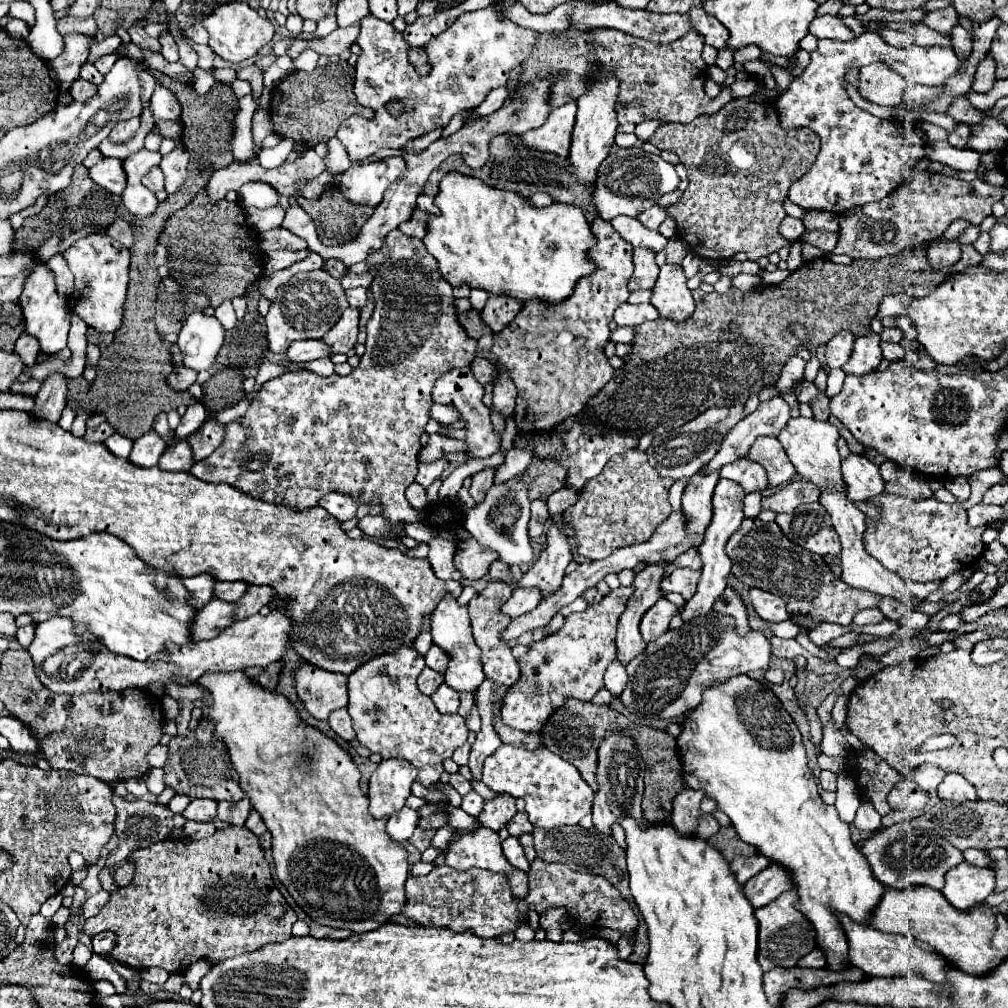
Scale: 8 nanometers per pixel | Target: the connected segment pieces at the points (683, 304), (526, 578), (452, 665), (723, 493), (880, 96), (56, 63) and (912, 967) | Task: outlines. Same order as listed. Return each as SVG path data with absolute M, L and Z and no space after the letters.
M663 264L659 280L653 286L651 304L669 320L687 320L695 312L695 300L687 288L687 278L677 264Z
M563 512L559 514L561 522L551 522L549 532L547 532L547 548L545 552L533 562L533 566L523 574L521 586L537 586L541 588L543 596L549 596L561 586L561 580L565 576L567 564L573 560L569 536L565 534L565 528L569 524L563 520Z
M445 594L443 600L437 604L437 608L433 610L431 628L433 628L433 642L439 642L439 646L449 654L445 682L449 686L455 686L457 692L475 694L481 682L485 680L485 672L481 670L481 648L473 640L473 632L471 632L473 628L467 614L467 606L459 606L453 594Z
M719 480L715 486L715 494L713 494L713 520L705 532L705 540L701 544L701 560L703 560L703 570L701 570L701 580L697 586L697 594L685 604L683 610L683 620L707 614L715 602L715 598L727 588L725 578L731 572L731 560L725 552L725 544L729 540L729 536L739 528L739 524L743 522L743 498L745 498L745 490L741 490L741 486L737 486L737 482L729 482L729 480Z
M885 62L869 64L859 72L859 92L867 100L881 104L881 106L895 106L903 102L903 92L909 86L915 86L913 80L889 70Z
M69 34L63 40L65 40L65 52L49 62L49 70L59 88L69 90L71 82L79 78L79 70L87 60L89 48L87 38L81 34Z
M837 914L837 920L841 922L843 932L847 936L849 964L861 968L865 974L883 976L883 978L921 974L923 978L927 978L931 982L945 982L945 964L947 964L947 960L941 958L937 952L919 948L915 944L915 940L911 940L903 934L885 934L885 932L879 932L879 930L867 926L867 924L857 924L847 914Z

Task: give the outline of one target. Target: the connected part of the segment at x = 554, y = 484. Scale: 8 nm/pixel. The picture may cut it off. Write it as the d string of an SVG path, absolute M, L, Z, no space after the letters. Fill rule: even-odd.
M535 458L525 474L525 482L529 482L529 500L545 500L549 494L565 486L565 476L567 474L559 464L539 462Z

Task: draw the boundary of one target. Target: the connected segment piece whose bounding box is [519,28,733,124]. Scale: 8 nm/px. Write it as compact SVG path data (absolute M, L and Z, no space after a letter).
M597 28L595 32L579 32L575 38L565 38L559 34L551 34L551 38L537 38L531 58L525 60L523 74L519 86L523 82L531 82L535 78L545 78L547 72L567 70L569 76L553 84L551 106L557 108L569 100L577 100L581 92L585 92L583 78L589 72L589 64L601 64L609 68L613 74L621 78L619 98L617 98L617 118L621 124L625 122L643 122L649 118L663 118L665 122L681 122L687 124L701 114L715 114L733 99L729 87L723 87L715 98L709 98L703 90L707 80L707 64L701 58L703 50L701 34L693 34L689 30L685 36L671 44L653 44L649 40L641 40L637 36L629 36L611 28Z

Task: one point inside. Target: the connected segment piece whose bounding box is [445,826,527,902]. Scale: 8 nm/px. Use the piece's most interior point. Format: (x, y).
(481, 848)

